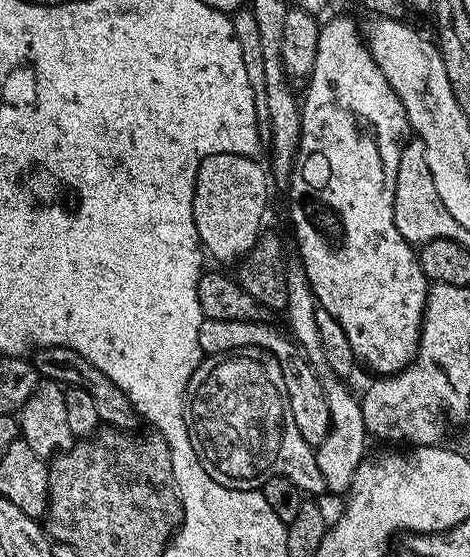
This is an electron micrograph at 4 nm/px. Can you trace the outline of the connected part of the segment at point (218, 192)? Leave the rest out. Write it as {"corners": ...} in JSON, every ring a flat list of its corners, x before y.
{"corners":[[214,154,201,160,197,180,195,181,195,195,193,196,193,224,197,224,197,236,202,249,208,255,219,258,222,254,248,254,259,239,263,222,263,213,267,210,267,180,269,174,259,160,246,158,240,154]]}

